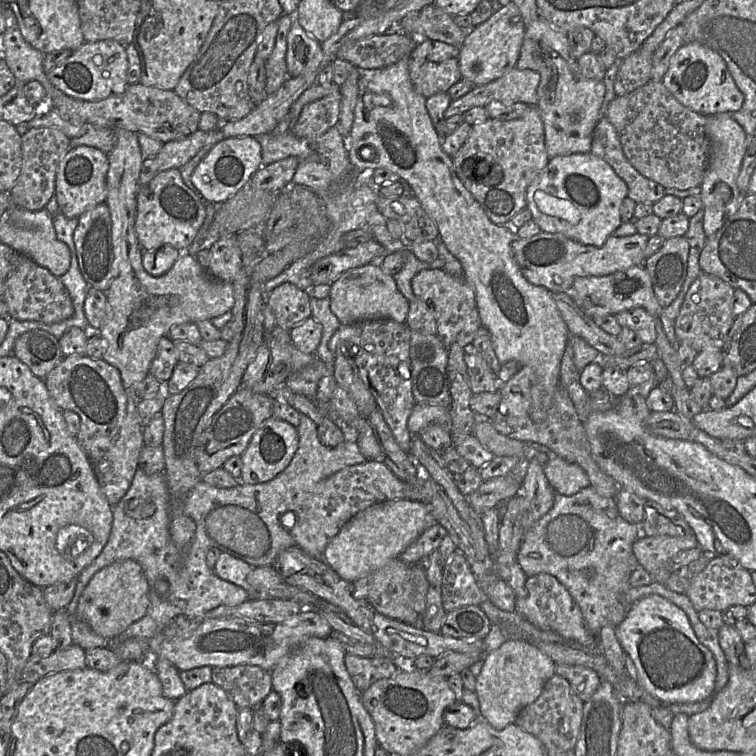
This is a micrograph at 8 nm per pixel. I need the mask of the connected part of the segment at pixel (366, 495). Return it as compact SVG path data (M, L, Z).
M381 460L348 466L321 480L307 493L303 503L294 511L294 525L287 529L296 546L310 557L323 556L328 543L358 512L382 502L408 499L422 501L424 491L397 478Z

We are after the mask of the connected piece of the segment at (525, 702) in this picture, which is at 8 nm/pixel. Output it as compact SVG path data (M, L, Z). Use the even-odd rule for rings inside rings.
M520 640L496 643L486 642L487 652L483 655L484 665L476 677L477 694L481 717L493 728L502 730L515 723L520 712L535 702L546 682L555 674L556 663L535 645Z

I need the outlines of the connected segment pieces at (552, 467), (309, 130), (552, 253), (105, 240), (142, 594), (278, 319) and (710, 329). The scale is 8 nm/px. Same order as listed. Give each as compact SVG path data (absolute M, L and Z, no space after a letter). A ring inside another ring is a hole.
M547 457L543 470L555 493L572 496L590 485L588 476L581 466L558 457Z
M335 91L305 105L290 133L296 137L314 138L339 123L341 93Z
M541 231L530 238L516 238L511 247L520 271L531 284L543 286L551 292L567 293L576 278L606 276L643 265L644 250L649 238L640 233L625 237L611 235L603 245L593 246L581 244L559 233Z
M106 202L100 203L78 217L74 231L74 244L80 271L89 287L106 293L112 278L113 251L111 216Z
M116 561L91 578L79 599L76 613L95 633L105 639L114 639L146 615L150 604L149 591L148 581L136 561Z
M284 283L268 295L266 305L274 315L276 326L290 332L293 327L311 318L309 299L307 291Z
M702 272L689 287L675 320L677 341L687 343L698 353L703 350L722 350L735 319L732 313L734 290L722 279Z

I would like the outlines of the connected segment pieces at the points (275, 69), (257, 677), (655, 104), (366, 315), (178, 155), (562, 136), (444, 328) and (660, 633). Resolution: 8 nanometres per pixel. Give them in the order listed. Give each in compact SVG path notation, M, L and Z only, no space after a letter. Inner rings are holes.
M282 14L278 19L278 31L272 53L265 61L266 96L276 92L290 78L286 64L287 36L293 21L293 16Z
M253 665L214 667L212 682L227 693L238 709L260 706L273 690L270 672Z
M650 81L627 95L615 96L605 116L615 127L626 158L644 177L665 189L701 187L709 164L706 116L682 105L662 81Z
M379 262L341 274L331 285L329 299L331 312L343 325L378 319L406 323L409 313L409 301L398 290L394 277L383 272Z
M198 129L193 134L164 143L159 153L148 157L142 165L138 189L163 171L179 169L187 164L204 146L209 132Z
M539 17L525 29L520 56L515 67L520 70L530 69L540 74L536 107L544 125L545 147L549 160L556 156L591 152L594 129L600 118L604 116L601 115L601 107L606 87L603 81L588 79L582 75L578 61L572 55L568 35L554 28L543 17Z
M424 269L413 277L411 286L415 296L423 300L433 312L437 322L437 335L446 347L453 343L466 347L473 343L482 324L475 291L464 278L456 278L444 269Z
M649 595L635 602L624 620L615 627L616 637L637 669L637 683L663 704L697 703L715 694L717 664L712 652L698 640L685 612L668 599Z

